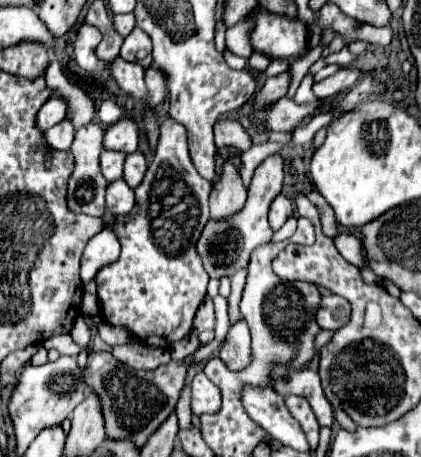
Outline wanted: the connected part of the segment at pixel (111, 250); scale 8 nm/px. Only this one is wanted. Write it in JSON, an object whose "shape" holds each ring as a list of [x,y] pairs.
{"shape":[[[105,226],[91,242],[87,242],[83,258],[81,258],[81,280],[83,284],[89,284],[95,280],[97,272],[113,264],[115,258],[119,258],[119,240],[111,226]]]}

